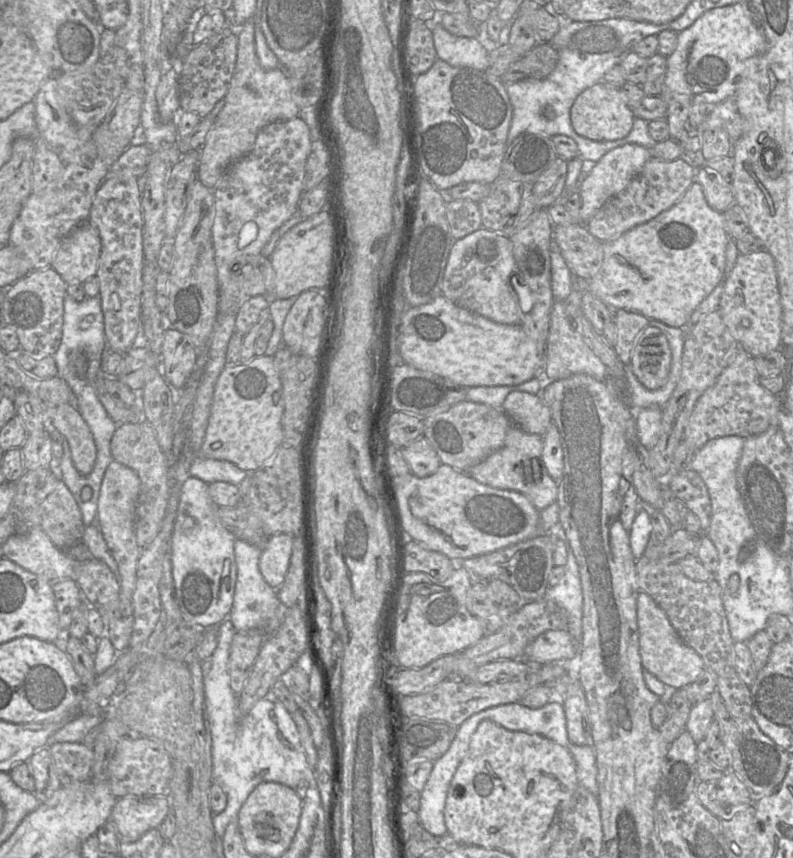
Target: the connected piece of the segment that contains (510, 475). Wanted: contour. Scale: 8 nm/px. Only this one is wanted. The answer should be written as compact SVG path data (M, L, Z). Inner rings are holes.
M515 425L508 432L508 435L505 440L505 444L502 448L493 452L485 460L483 460L479 464L473 466L468 471L461 471L461 472L467 473L468 475L470 475L472 478L474 478L478 482L480 482L484 485L487 485L487 486L490 486L492 488L521 492L522 494L526 495L529 498L529 500L531 501L531 503L534 505L534 507L540 511L540 510L546 508L547 506L549 506L550 504L552 504L553 502L557 501L557 497L558 497L558 481L551 478L550 475L548 474L548 471L546 469L545 463L542 458L542 451L543 451L543 437L525 433L521 428L519 428L517 425Z

